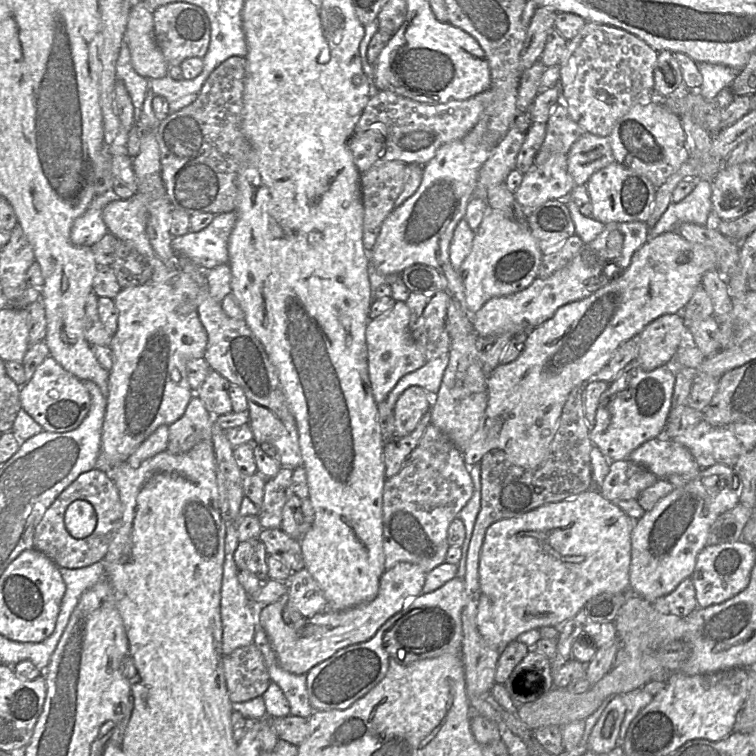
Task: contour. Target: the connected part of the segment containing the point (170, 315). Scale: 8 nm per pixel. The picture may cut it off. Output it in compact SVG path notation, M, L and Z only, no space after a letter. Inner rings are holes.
M137 192L129 199L116 198L111 200L102 211L102 218L108 228L109 233L115 235L118 239L125 241L131 244L149 263L152 268L152 276L149 281L142 285L121 288L116 297L113 299L114 305L118 311L118 321L117 321L117 330L112 335L109 347L112 352L112 368L108 373L108 395L106 399L106 409L104 414L104 420L102 425L101 433L101 450L96 464L96 469L100 469L106 473L110 474L110 471L118 464L125 462L128 457L135 451L135 449L160 425L170 425L178 420L185 412L185 409L194 394L191 389L188 379L187 379L187 370L186 363L190 359L201 358L204 355L206 345L207 345L207 334L200 322L197 307L201 298L201 286L197 281L187 272L182 271L178 265L169 266L164 263L153 251L150 241L146 232L147 225L147 207L148 207L148 196ZM172 371L178 371L180 374L180 380L174 382L171 379Z

